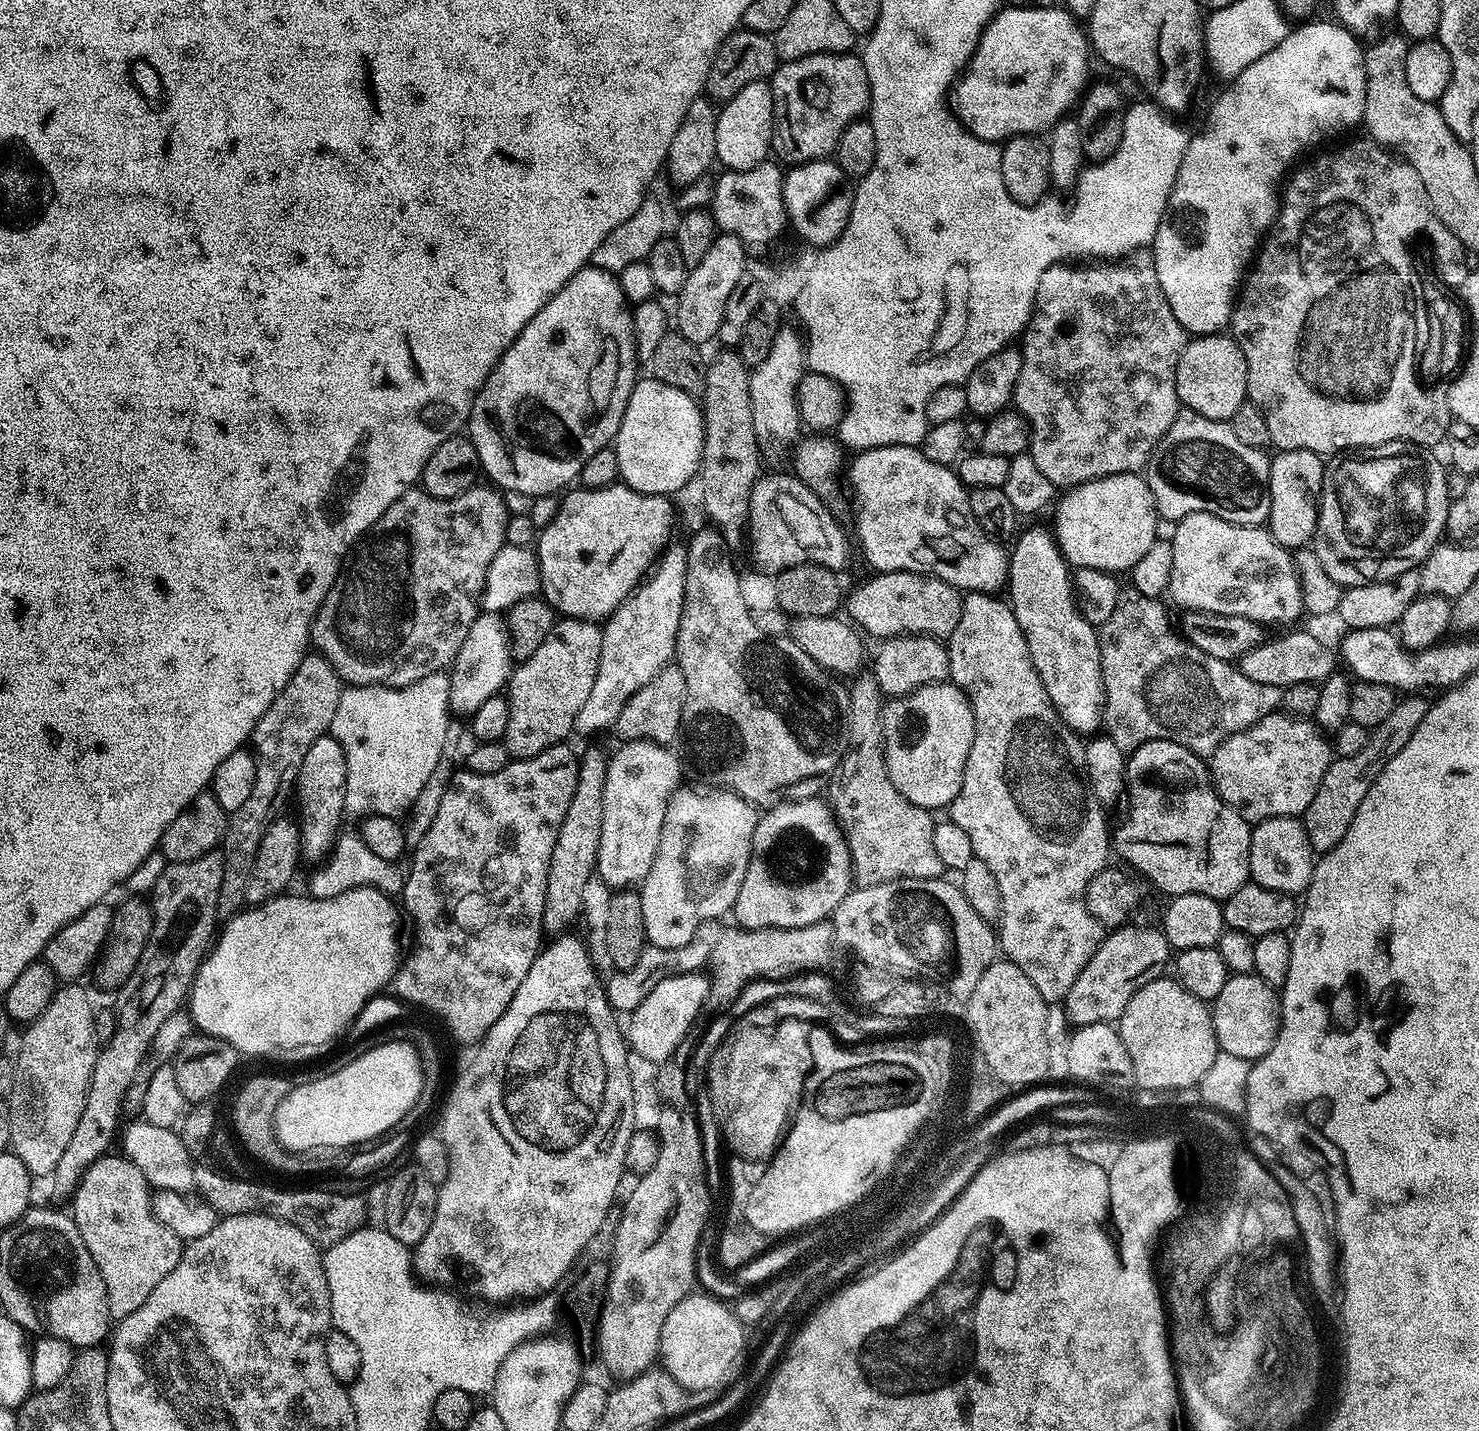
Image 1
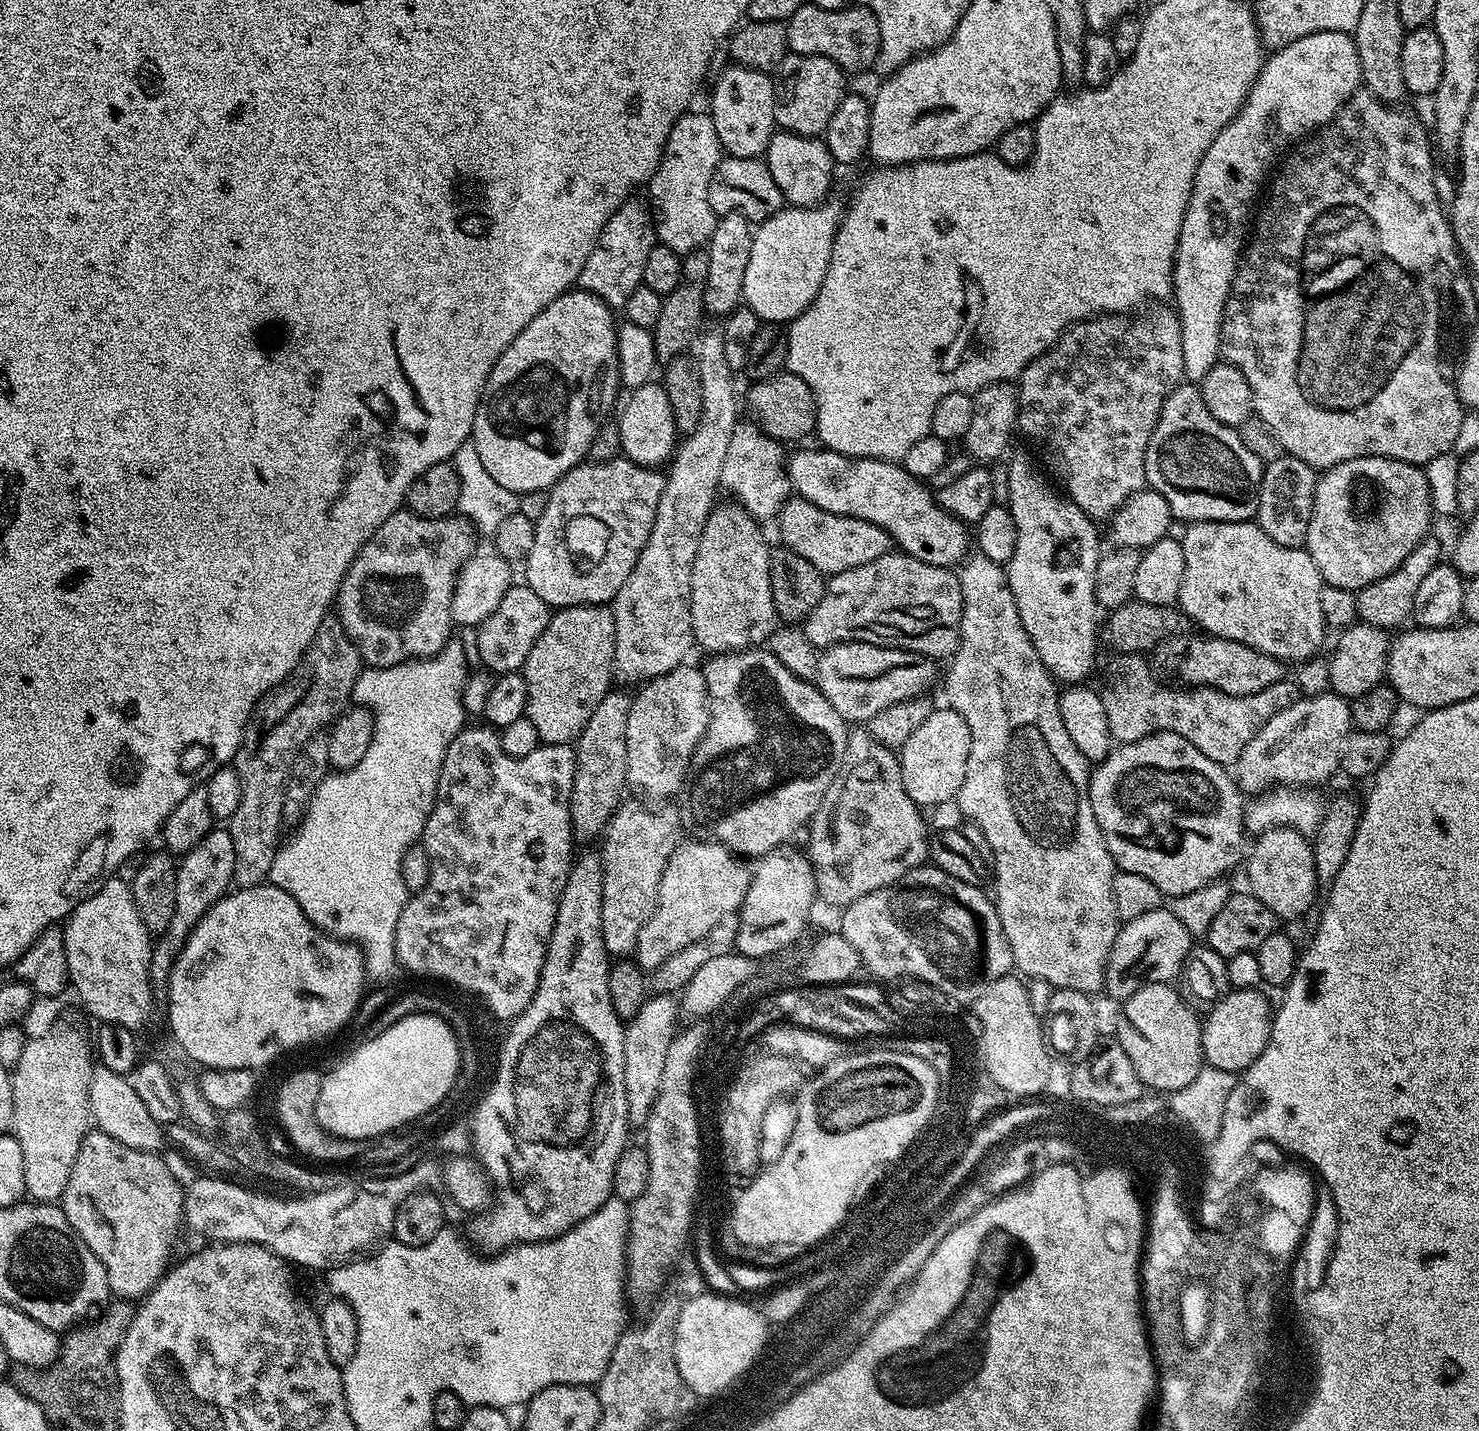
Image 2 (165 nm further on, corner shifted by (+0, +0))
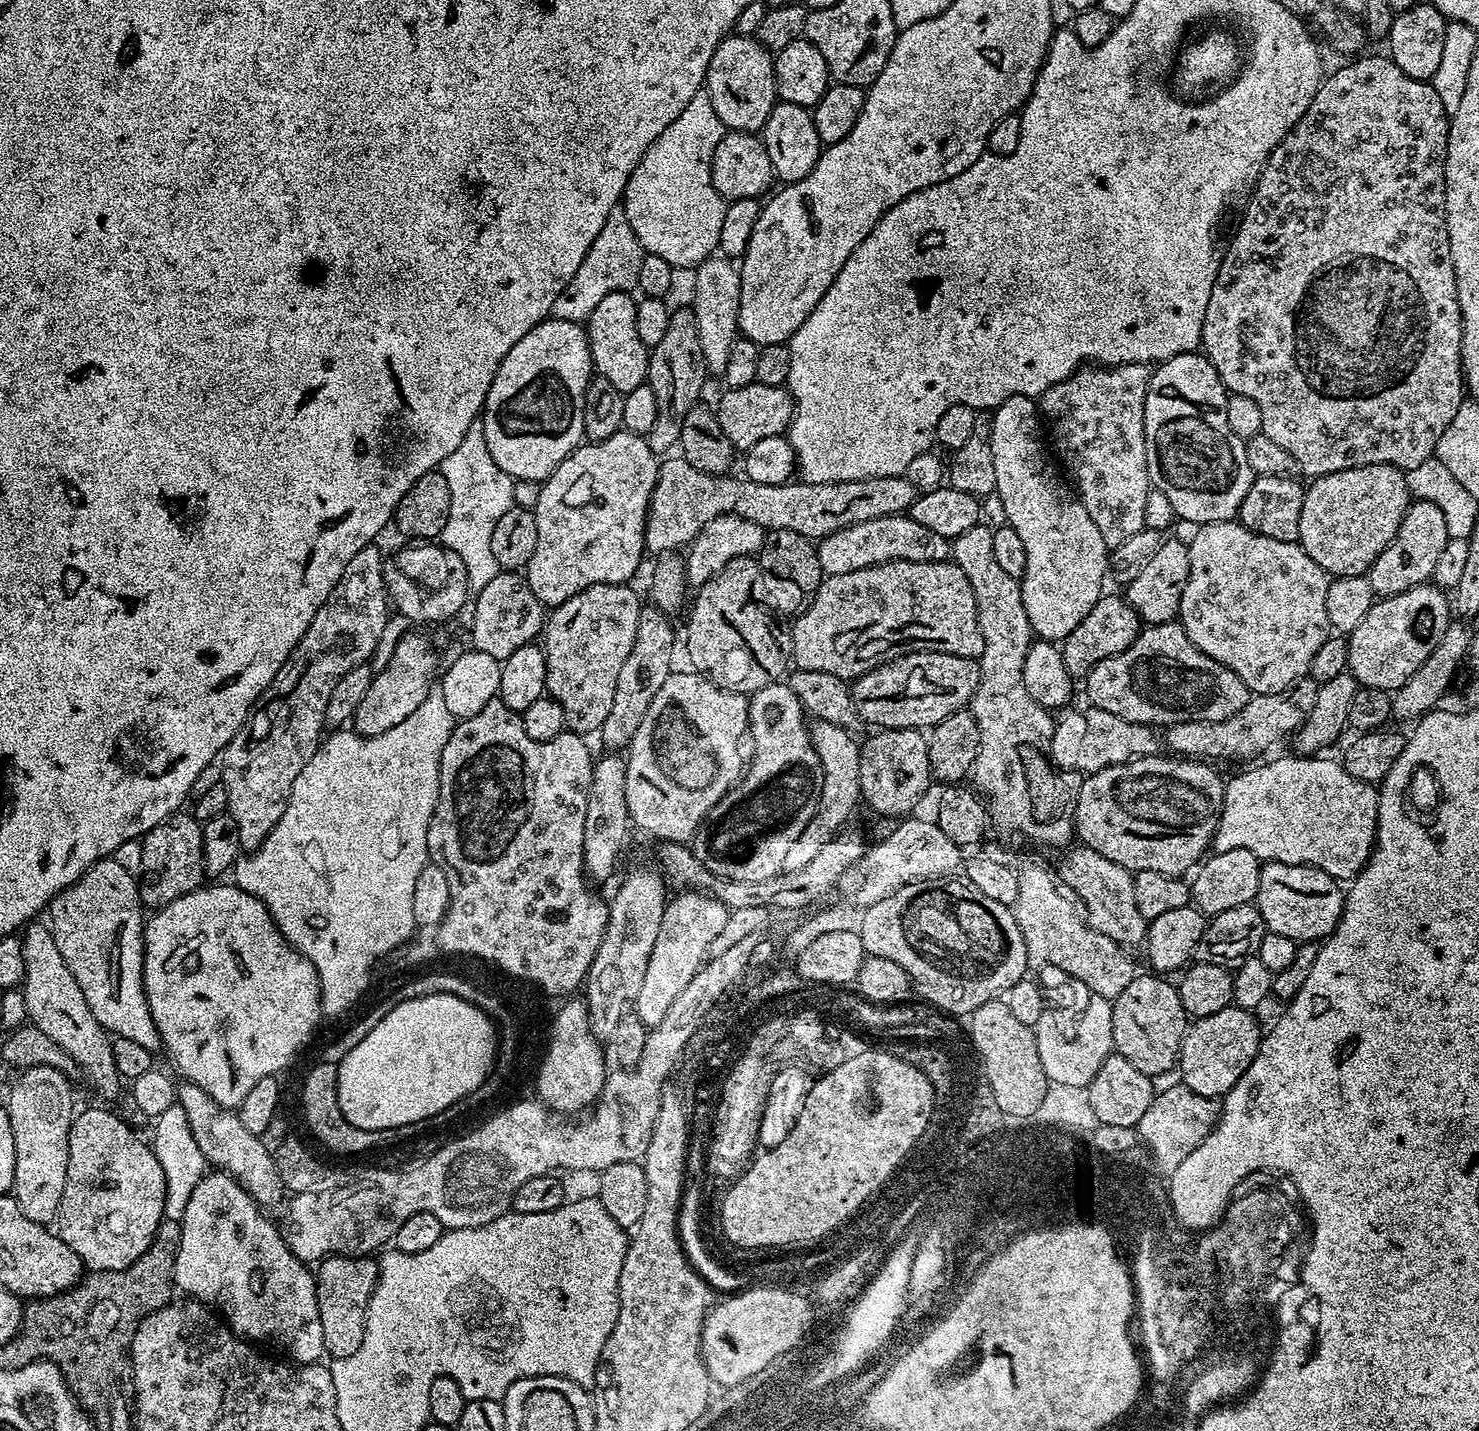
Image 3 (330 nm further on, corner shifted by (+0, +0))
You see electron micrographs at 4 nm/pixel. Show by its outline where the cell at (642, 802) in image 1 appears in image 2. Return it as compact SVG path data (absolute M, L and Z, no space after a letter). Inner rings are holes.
M621 803L620 807L612 816L612 821L608 823L607 828L602 833L602 841L604 840L604 848L602 847L602 859L604 862L604 885L602 886L602 934L606 942L606 950L609 957L612 958L628 958L635 953L636 939L638 938L638 930L642 930L642 926L652 913L656 911L656 899L658 898L658 890L660 889L660 879L666 870L666 862L670 858L670 854L674 854L677 844L681 843L682 835L680 836L680 820L682 824L682 816L679 811L676 812L672 808L664 808L661 812L655 812L652 808L643 808L640 804Z

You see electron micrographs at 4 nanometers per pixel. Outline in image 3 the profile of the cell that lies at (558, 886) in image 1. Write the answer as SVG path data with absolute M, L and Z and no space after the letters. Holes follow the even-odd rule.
M644 606L640 609L638 634L634 634L634 646L630 646L630 655L622 662L622 671L618 674L618 682L614 686L614 703L610 706L610 714L606 714L606 722L602 722L598 739L608 750L624 750L632 743L634 734L638 734L638 726L642 726L642 717L650 702L654 702L654 694L662 687L662 682L674 671L672 664L672 624L667 615L655 606Z

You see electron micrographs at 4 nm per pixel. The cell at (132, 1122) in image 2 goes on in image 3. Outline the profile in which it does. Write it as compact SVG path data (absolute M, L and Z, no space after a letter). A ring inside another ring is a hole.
M33 922L23 929L22 947L24 949L24 978L22 981L22 991L26 1010L31 1027L42 1030L50 1042L54 1042L65 1052L78 1069L81 1068L86 1075L92 1079L92 1084L104 1096L112 1096L122 1085L122 1078L116 1073L114 1066L114 1050L112 1049L113 1037L94 1018L90 1011L90 1005L86 1003L86 997L82 995L82 989L78 987L78 981L74 979L74 974L70 974L70 966L66 966L66 958L58 951L58 942L54 942L52 929L47 923Z

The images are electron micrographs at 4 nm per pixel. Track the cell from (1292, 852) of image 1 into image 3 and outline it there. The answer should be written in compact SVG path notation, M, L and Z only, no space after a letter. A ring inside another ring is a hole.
M1269 860L1260 865L1258 886L1260 889L1254 903L1262 914L1267 931L1283 934L1297 942L1320 942L1331 936L1338 926L1346 892L1343 887L1334 886L1330 874L1311 868L1308 864L1287 864Z

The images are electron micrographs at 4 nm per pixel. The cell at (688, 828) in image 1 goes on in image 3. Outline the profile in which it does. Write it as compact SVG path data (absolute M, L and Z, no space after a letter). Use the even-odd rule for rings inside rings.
M699 890L681 891L673 900L671 897L665 903L662 926L658 926L658 938L654 938L654 950L650 950L650 962L647 963L646 974L642 977L642 990L638 990L638 998L634 1005L636 1015L645 1025L651 1026L662 1022L662 1018L666 1018L666 1010L670 1010L678 994L686 990L690 980L698 974L704 961L708 959L714 938L718 938L718 934L726 930L726 918L729 911L729 908L722 902L718 902L712 896Z

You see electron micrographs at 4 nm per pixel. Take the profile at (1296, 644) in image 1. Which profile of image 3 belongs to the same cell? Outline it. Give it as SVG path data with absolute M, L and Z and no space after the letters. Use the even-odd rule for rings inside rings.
M1179 622L1141 627L1128 649L1089 670L1086 684L1087 703L1091 707L1126 718L1126 722L1149 726L1222 722L1238 714L1250 699L1246 682L1234 670L1222 666L1222 662L1214 662L1214 658L1202 654Z

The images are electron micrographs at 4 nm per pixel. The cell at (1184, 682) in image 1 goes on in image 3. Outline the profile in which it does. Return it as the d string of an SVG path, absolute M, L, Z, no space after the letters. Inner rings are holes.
M1311 678L1300 680L1291 684L1288 689L1278 694L1253 695L1230 718L1222 722L1182 722L1181 724L1170 724L1163 729L1162 740L1168 744L1173 753L1184 758L1203 758L1208 762L1216 760L1248 760L1260 758L1265 755L1271 744L1276 744L1280 736L1287 737L1295 733L1296 729L1302 727L1308 720L1310 710L1314 710L1314 702L1318 698L1320 685Z

